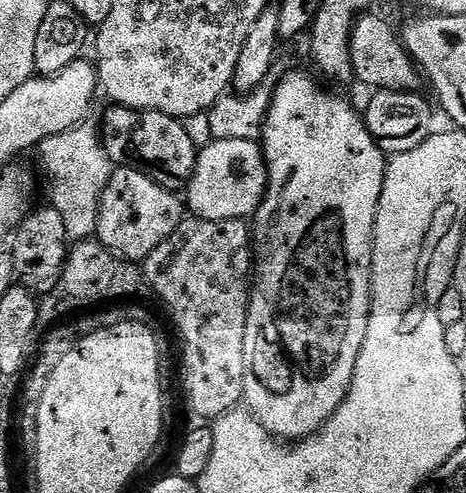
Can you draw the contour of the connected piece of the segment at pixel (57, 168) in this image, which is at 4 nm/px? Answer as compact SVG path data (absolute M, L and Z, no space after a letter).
M88 124L47 139L38 147L37 155L43 161L43 170L51 181L51 198L63 211L67 236L71 240L87 240L96 233L99 220L99 198L109 184L113 163L104 139Z

